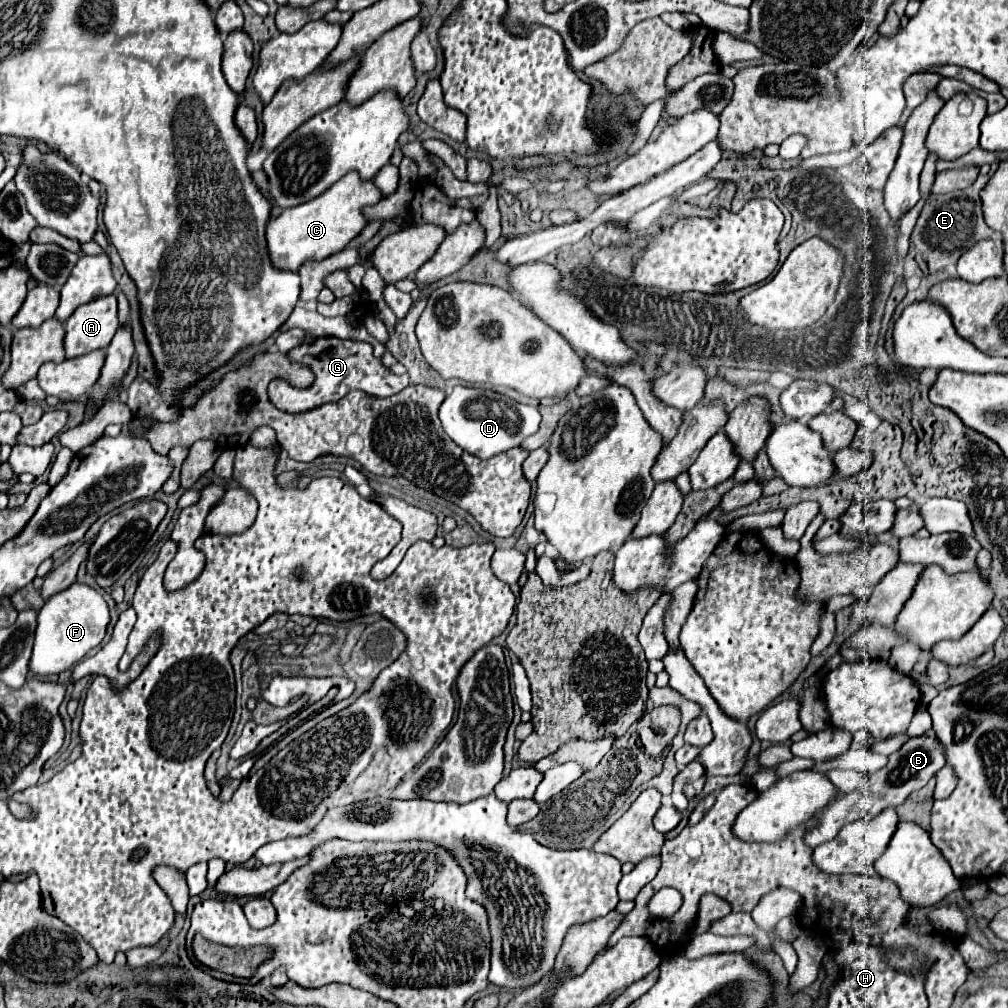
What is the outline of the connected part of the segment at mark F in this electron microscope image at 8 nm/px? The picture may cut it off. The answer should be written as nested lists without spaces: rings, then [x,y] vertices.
[[[73,584],[67,590],[51,596],[37,616],[35,646],[29,662],[29,672],[37,678],[57,676],[71,670],[79,660],[83,660],[89,650],[101,644],[109,624],[109,608],[99,592],[85,584]]]

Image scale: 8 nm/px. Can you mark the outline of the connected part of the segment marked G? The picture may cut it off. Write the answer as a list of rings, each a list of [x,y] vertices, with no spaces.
[[[319,336],[311,342],[303,342],[287,352],[291,362],[303,364],[313,370],[315,382],[309,388],[295,388],[285,378],[275,378],[269,384],[271,402],[285,412],[307,412],[325,402],[337,402],[347,396],[351,390],[363,390],[377,398],[387,398],[401,392],[407,384],[407,376],[395,376],[379,360],[373,358],[373,346],[361,340],[341,340],[337,336]]]

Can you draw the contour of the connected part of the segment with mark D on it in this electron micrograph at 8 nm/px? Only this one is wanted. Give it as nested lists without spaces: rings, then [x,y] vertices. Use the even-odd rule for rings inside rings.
[[[455,386],[439,408],[439,420],[443,424],[445,434],[457,446],[477,458],[491,458],[521,446],[521,442],[539,428],[541,414],[535,406],[519,404],[493,390]]]

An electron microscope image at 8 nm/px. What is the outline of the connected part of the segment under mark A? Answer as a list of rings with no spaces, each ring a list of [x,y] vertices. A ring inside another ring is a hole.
[[[113,294],[79,306],[65,322],[65,356],[77,358],[93,350],[105,350],[117,328],[117,298]]]

